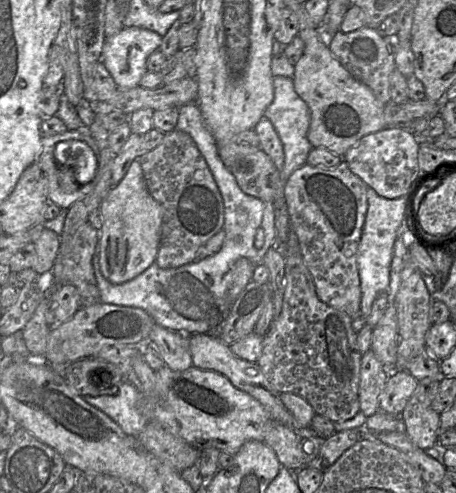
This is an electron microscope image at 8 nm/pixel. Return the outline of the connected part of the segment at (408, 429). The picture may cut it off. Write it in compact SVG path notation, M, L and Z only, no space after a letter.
M418 381L415 391L400 415L404 423L404 433L422 450L432 448L438 442L440 414L432 409L431 403L438 392L439 381Z

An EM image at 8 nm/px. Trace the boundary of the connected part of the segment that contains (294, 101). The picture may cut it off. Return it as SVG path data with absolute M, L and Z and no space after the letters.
M283 76L274 77L274 99L264 112L277 132L284 152L284 165L281 170L282 178L287 180L297 169L307 163L307 157L313 146L307 138L311 112L307 104L297 95L293 81Z

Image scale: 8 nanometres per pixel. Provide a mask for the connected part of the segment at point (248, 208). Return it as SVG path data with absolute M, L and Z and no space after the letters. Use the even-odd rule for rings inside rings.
M186 104L179 108L176 129L186 132L192 137L201 155L204 157L221 193L225 216L222 228L225 231L225 239L221 249L205 259L199 261L194 260L189 264L177 268L162 269L154 262L137 277L122 284L112 284L103 277L97 257L93 257L92 263L100 292L100 303L141 308L154 319L156 324L173 331L186 333L188 335L212 334L217 336L218 325L224 321L228 315L228 289L231 286L231 270L234 264L239 258L245 257L257 266L263 263L263 258L268 249L276 245L274 207L272 202L264 202L259 198L245 194L238 186L235 177L218 155L216 141L203 120L198 104ZM239 210L243 210L247 214L247 223L244 227L237 223ZM259 227L264 229L264 244L261 248L256 248L254 241L256 231Z

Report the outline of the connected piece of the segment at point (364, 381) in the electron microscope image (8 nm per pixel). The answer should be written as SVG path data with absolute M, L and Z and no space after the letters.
M371 350L362 355L358 394L360 411L367 418L379 410L379 397L390 373Z

